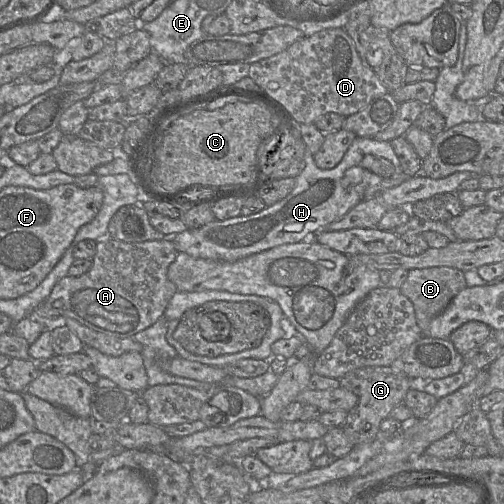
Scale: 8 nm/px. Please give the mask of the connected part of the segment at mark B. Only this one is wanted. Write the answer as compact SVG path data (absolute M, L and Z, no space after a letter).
M431 267L409 270L400 291L412 302L417 324L424 335L432 319L440 315L466 287L464 272L461 270Z

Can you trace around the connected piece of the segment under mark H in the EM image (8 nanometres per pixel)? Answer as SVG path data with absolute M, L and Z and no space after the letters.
M356 137L342 160L332 169L317 167L313 154L306 149L304 168L296 177L295 187L284 199L249 216L215 219L202 227L188 228L175 236L165 238L172 239L178 252L195 258L225 262L234 262L279 245L309 240L364 200L367 185L359 183L345 188L343 178L347 169L361 166L362 159L368 154L389 160L394 166L394 174L403 172L390 142L379 141L373 137Z

